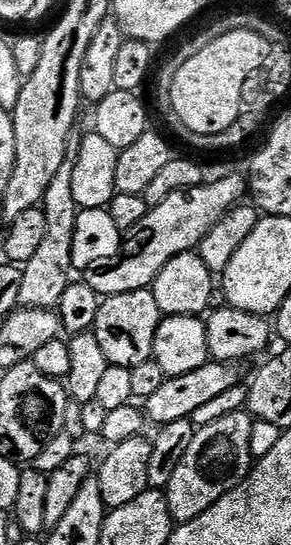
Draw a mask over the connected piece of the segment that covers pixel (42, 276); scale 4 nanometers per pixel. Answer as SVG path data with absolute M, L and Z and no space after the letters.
M73 130L66 142L66 160L59 167L58 174L54 174L54 182L50 182L50 190L46 190L44 195L42 207L46 214L46 238L42 238L37 252L34 253L34 258L30 258L30 262L23 265L22 290L20 291L20 304L23 307L55 309L70 282L68 272L73 271L72 234L78 211L74 202L72 174L74 172L74 160L78 158L81 139L81 133Z

